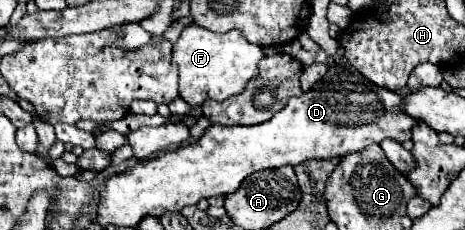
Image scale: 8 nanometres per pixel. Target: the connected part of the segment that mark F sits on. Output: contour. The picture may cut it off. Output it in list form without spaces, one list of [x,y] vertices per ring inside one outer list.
[[[188,25],[172,47],[172,63],[180,69],[180,97],[192,107],[202,105],[206,99],[222,103],[238,95],[246,83],[258,75],[258,61],[262,57],[264,49],[246,43],[240,31],[214,33],[198,25]]]

